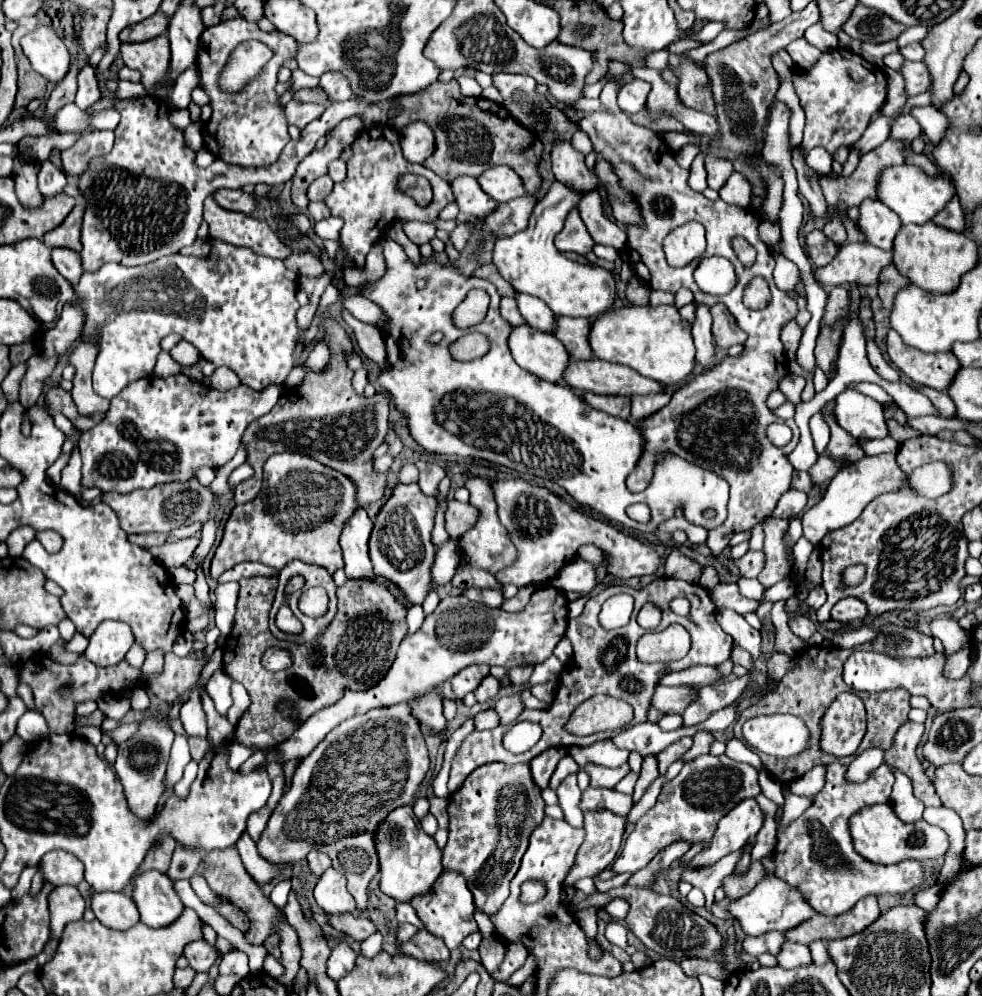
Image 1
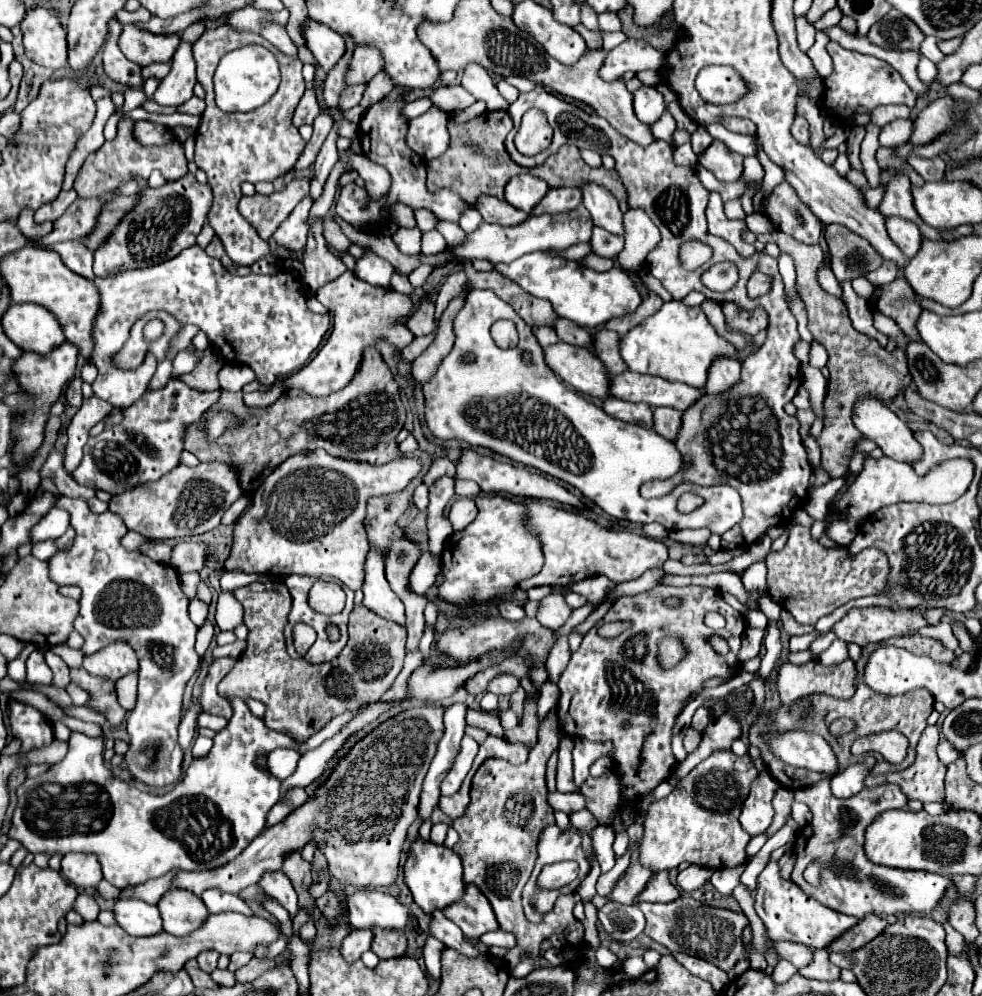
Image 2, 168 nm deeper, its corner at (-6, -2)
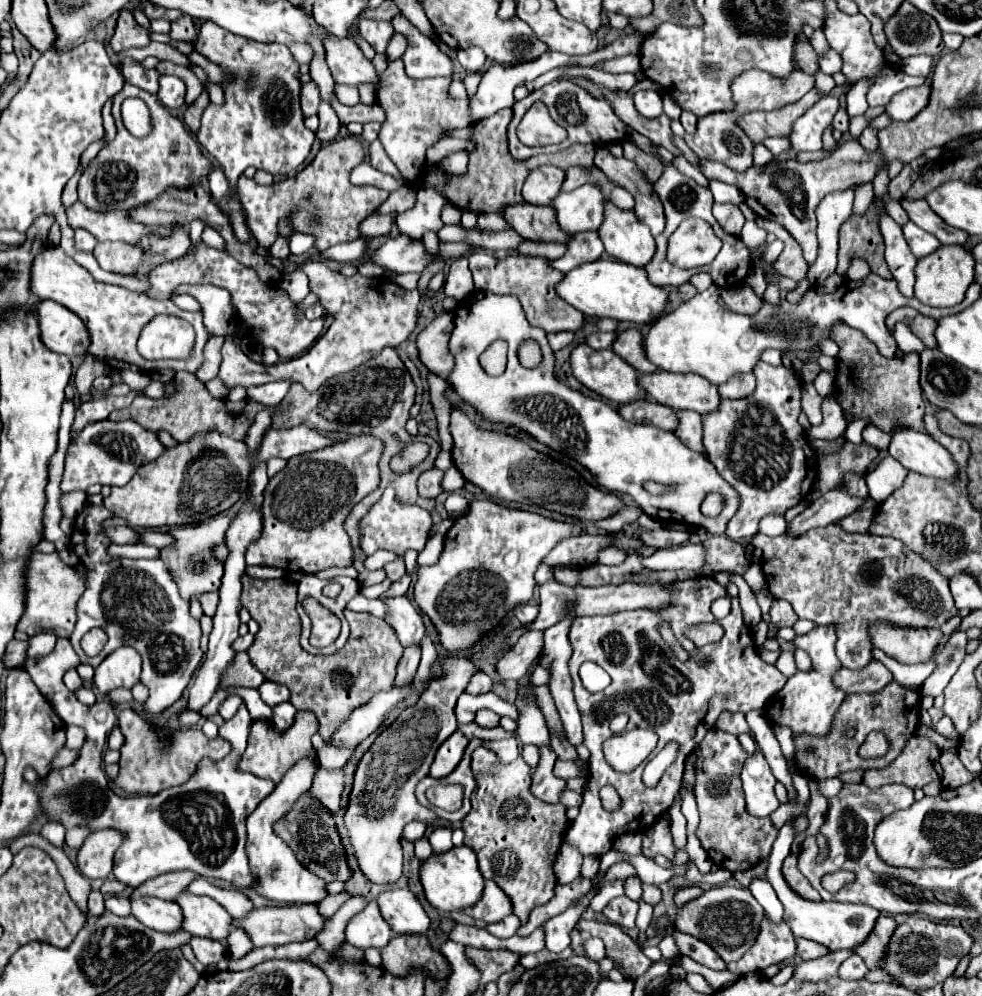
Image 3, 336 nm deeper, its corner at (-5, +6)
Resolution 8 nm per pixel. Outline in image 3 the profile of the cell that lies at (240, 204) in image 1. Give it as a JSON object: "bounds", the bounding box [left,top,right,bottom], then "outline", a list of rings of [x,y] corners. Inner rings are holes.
{"bounds":[237,136,389,252],"outline":[[[343,136],[319,150],[315,160],[301,170],[299,174],[285,178],[281,182],[275,182],[271,186],[259,186],[255,180],[241,176],[237,182],[237,192],[241,198],[243,208],[249,216],[249,228],[261,248],[269,248],[277,234],[279,234],[279,222],[283,218],[291,218],[299,232],[313,234],[313,226],[309,224],[309,214],[317,216],[321,220],[321,230],[315,236],[315,250],[323,252],[325,248],[337,244],[337,242],[349,242],[357,240],[361,236],[359,224],[377,212],[377,208],[387,200],[389,192],[379,190],[375,186],[355,186],[351,184],[349,176],[351,170],[365,160],[365,146],[359,136]],[[311,202],[313,210],[307,212],[307,204]]]}

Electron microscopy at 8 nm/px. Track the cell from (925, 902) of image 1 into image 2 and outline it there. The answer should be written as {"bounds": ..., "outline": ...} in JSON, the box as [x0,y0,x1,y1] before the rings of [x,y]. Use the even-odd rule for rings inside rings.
{"bounds":[942,922,966,956],"outline":[[[949,922],[942,924],[946,931],[946,945],[948,951],[955,956],[959,956],[966,947],[964,937],[958,933]]]}

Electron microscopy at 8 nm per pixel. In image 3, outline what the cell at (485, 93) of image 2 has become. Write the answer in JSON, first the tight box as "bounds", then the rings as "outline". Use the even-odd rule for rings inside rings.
{"bounds":[457,48,485,72],"outline":[[[465,48],[457,50],[457,60],[467,72],[479,72],[485,66],[485,54],[479,48]]]}

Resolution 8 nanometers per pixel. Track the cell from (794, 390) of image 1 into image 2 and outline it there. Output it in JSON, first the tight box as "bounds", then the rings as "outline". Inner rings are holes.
{"bounds":[796,410,816,438],"outline":[[[796,410],[796,418],[798,418],[800,424],[802,424],[800,434],[802,434],[802,438],[806,438],[806,436],[808,436],[808,428],[810,428],[810,424],[812,424],[816,418],[814,418],[814,414],[812,414],[810,410]]]}

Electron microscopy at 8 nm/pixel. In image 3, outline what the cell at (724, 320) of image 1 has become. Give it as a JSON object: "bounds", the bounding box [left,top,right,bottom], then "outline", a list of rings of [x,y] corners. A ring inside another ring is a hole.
{"bounds":[721,284,761,314],"outline":[[[737,284],[737,286],[729,286],[721,290],[721,298],[725,302],[725,306],[731,312],[739,312],[739,314],[755,314],[761,308],[761,298],[747,286],[747,284]]]}

